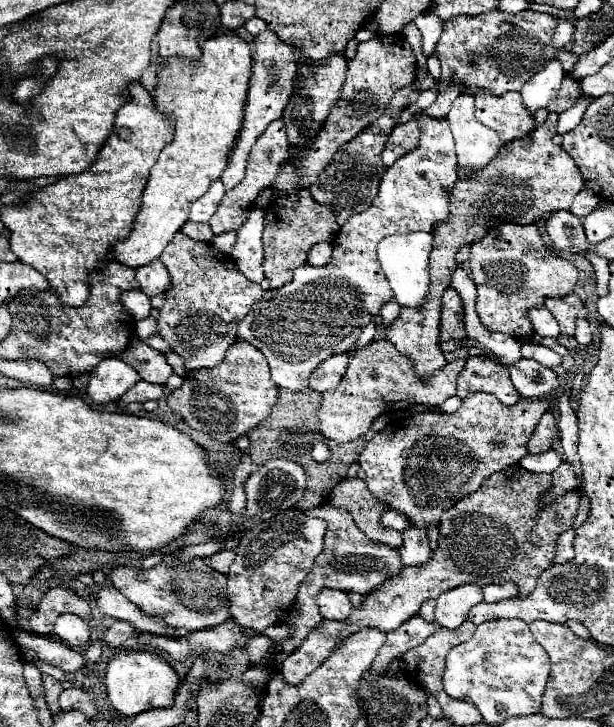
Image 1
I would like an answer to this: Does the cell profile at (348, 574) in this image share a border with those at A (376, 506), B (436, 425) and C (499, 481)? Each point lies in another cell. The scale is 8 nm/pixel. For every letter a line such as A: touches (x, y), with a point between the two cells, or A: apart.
A: touches (359, 528)
B: touches (400, 558)
C: touches (304, 639)

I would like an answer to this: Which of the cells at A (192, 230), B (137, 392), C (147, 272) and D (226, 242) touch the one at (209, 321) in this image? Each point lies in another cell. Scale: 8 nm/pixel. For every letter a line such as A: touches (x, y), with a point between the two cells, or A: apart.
A: touches (193, 237)
B: apart
C: touches (168, 272)
D: touches (218, 250)

